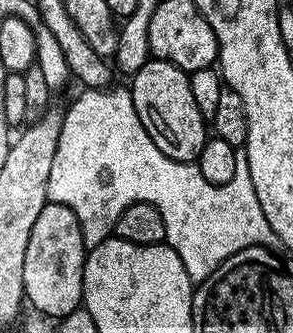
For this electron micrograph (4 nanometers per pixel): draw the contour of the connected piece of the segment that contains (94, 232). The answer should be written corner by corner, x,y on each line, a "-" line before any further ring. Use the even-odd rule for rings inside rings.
116,87
82,90
82,95
70,105
69,112
64,112
55,161
51,161
51,173
47,181
48,202
67,205
72,209
79,221
86,248
98,247
104,239
110,238
119,214
117,199
150,203
159,209
159,213
163,213
165,243
173,247
175,253
179,253
179,261
183,261
183,269
187,269
194,285
202,283
223,261
227,261
227,257
248,247
274,242
271,225
267,225
259,197
255,197
255,185
251,185
247,153
243,149
238,150
235,157
235,177
231,182
222,187
211,185
199,173
196,162
175,161
159,150
155,141
151,141
147,129
143,129
139,113
135,113
132,90
125,88
124,91

